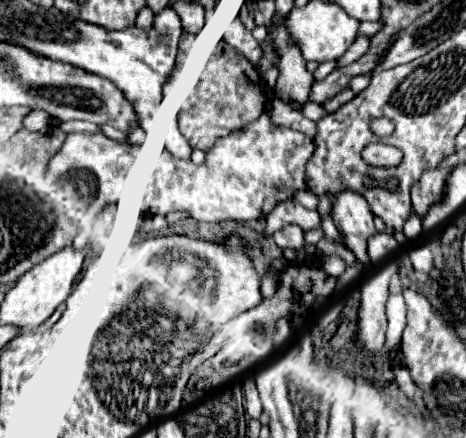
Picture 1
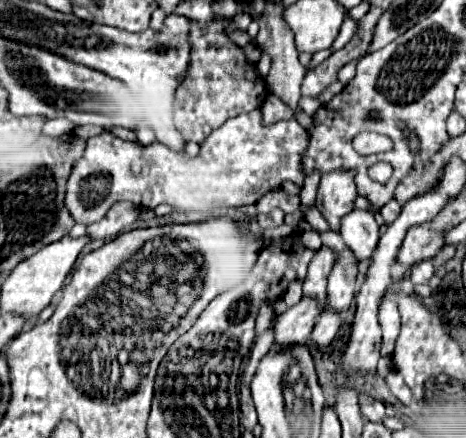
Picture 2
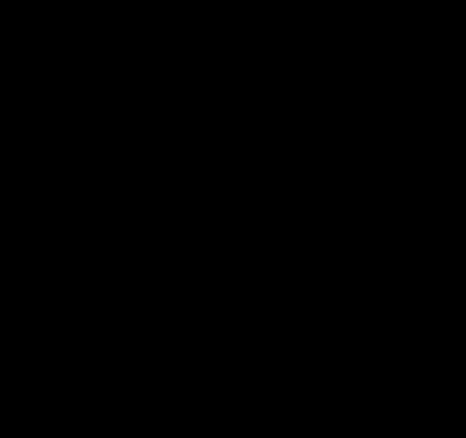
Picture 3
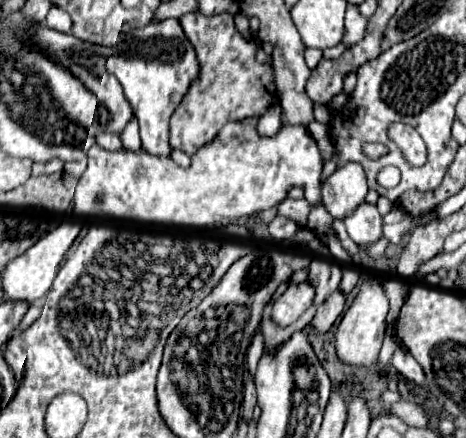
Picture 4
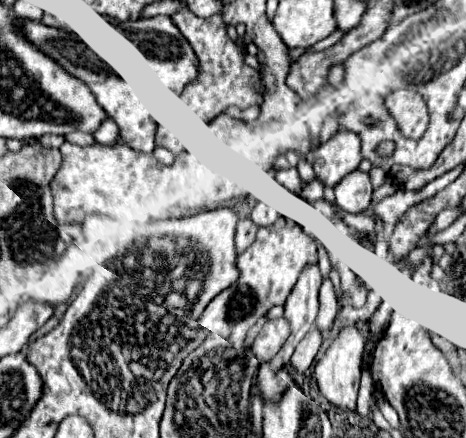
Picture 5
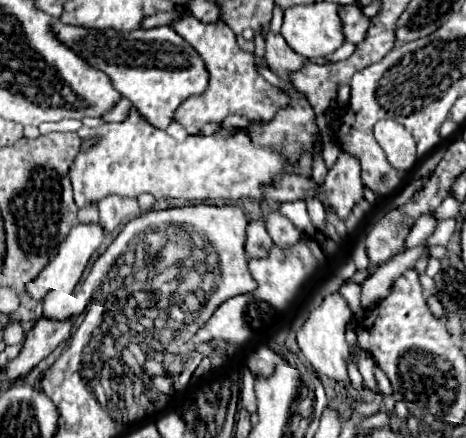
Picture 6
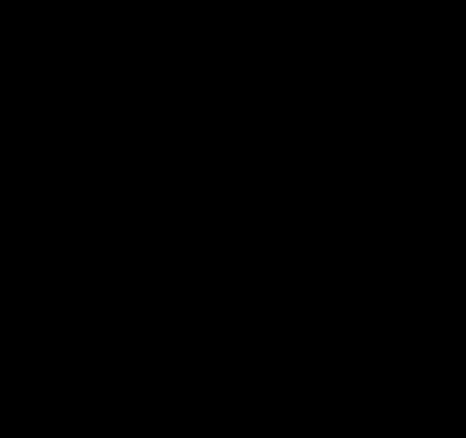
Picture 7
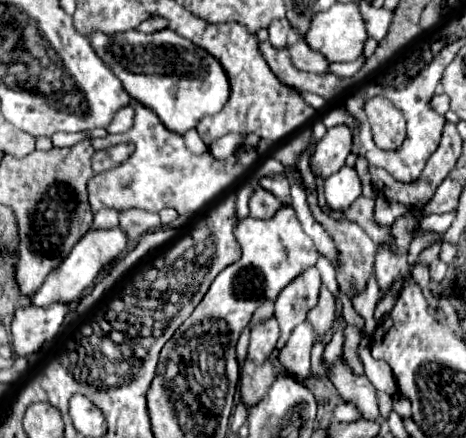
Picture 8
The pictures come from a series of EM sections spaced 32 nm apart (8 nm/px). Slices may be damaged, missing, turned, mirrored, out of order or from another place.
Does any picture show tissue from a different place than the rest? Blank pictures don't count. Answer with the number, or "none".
none

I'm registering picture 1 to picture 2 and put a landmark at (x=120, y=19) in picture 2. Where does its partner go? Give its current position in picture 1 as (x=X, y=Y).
(x=104, y=15)

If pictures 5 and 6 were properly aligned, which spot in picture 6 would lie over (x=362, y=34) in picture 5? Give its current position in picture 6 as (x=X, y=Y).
(x=363, y=54)

